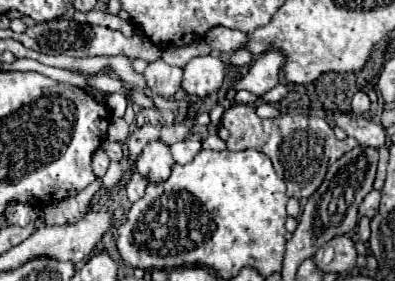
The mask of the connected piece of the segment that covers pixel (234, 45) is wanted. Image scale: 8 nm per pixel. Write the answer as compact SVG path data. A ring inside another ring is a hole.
M214 27L206 33L206 43L216 49L216 51L236 51L240 47L244 47L246 43L246 35L242 31L234 31L234 29L226 29L226 27Z

